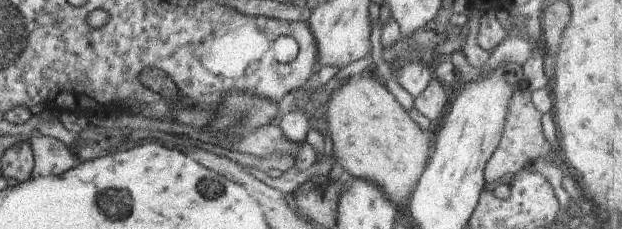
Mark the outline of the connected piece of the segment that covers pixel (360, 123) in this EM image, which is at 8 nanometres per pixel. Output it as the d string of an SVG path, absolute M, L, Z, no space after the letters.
M353 76L349 78L345 84L339 86L336 90L334 90L329 96L328 101L326 102L327 108L325 108L324 119L325 126L327 126L329 138L331 138L332 144L332 152L334 154L336 164L342 168L345 177L357 177L358 179L367 179L368 181L373 181L378 184L378 187L382 190L382 193L388 198L389 201L394 204L407 202L409 194L411 194L415 183L418 181L420 174L423 172L423 166L425 166L428 161L429 154L431 152L431 147L429 146L429 138L428 135L431 135L431 128L428 132L420 132L419 128L415 126L413 121L409 118L407 112L403 111L403 108L385 86L379 84L375 78L371 76Z

